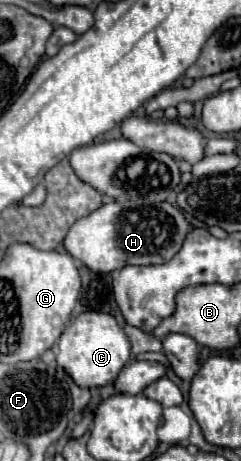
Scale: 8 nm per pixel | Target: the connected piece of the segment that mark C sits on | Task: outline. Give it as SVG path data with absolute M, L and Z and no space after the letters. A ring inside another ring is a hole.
M86 311L80 313L62 333L60 337L60 353L56 357L58 365L74 379L80 387L102 387L112 383L120 369L130 359L130 341L124 329L116 323L114 315L102 311Z

